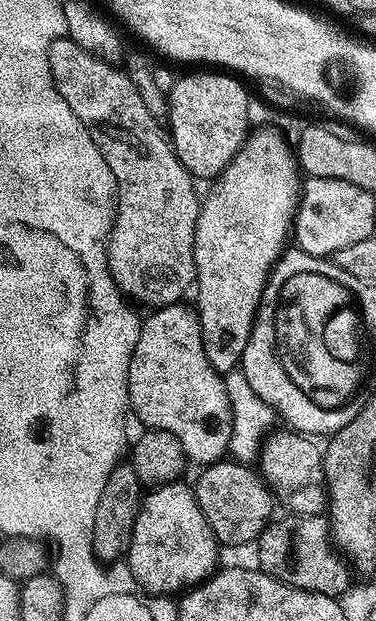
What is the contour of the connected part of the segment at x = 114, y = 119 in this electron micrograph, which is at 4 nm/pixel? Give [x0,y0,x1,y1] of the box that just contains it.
[47,38,201,306]

